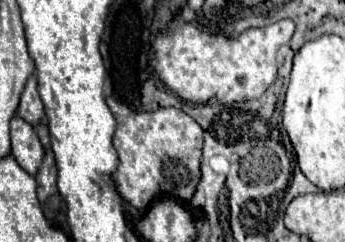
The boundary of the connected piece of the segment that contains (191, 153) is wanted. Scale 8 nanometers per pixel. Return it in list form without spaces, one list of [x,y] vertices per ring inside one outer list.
[[[108,98],[108,106],[118,122],[114,148],[120,162],[112,172],[118,194],[140,212],[144,212],[152,204],[152,200],[160,196],[190,202],[196,184],[200,182],[200,152],[204,134],[202,128],[180,108],[136,112],[114,98]]]

